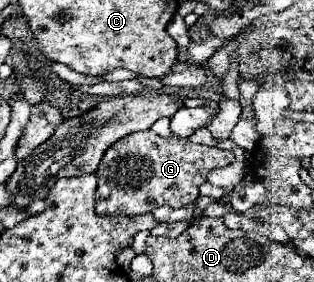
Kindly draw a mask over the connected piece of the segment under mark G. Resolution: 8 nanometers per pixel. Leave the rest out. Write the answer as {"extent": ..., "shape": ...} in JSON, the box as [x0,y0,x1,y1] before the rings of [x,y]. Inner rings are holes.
{"extent":[96,130,234,216],"shape":[[[154,130],[128,134],[104,152],[100,170],[96,170],[96,214],[138,216],[164,204],[170,208],[194,204],[198,198],[198,186],[206,182],[208,172],[232,162],[234,152],[194,144],[176,134],[168,138],[158,136]]]}

